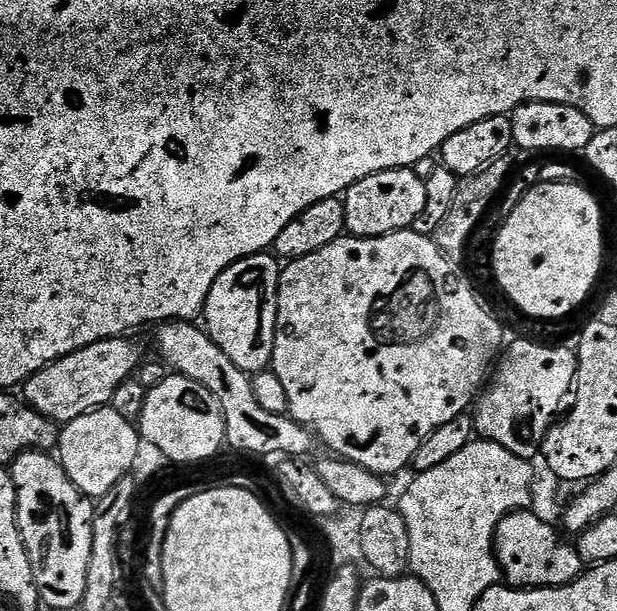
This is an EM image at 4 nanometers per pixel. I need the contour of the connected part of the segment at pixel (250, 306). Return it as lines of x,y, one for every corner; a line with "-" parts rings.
273,254
249,255
228,265
206,298
204,330
241,371
265,371
274,362
279,274
280,263

